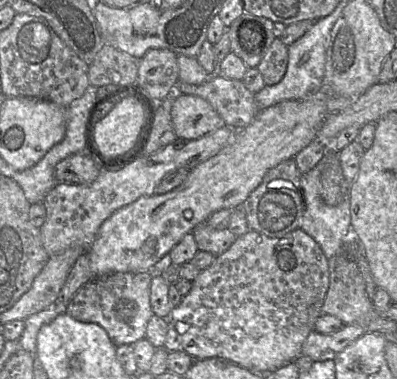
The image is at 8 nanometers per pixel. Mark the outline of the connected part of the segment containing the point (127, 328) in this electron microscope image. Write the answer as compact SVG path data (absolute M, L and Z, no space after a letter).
M145 271L116 272L93 277L74 294L65 312L80 322L100 325L116 347L134 344L145 338L148 322L153 315L150 304L152 276L153 271Z

